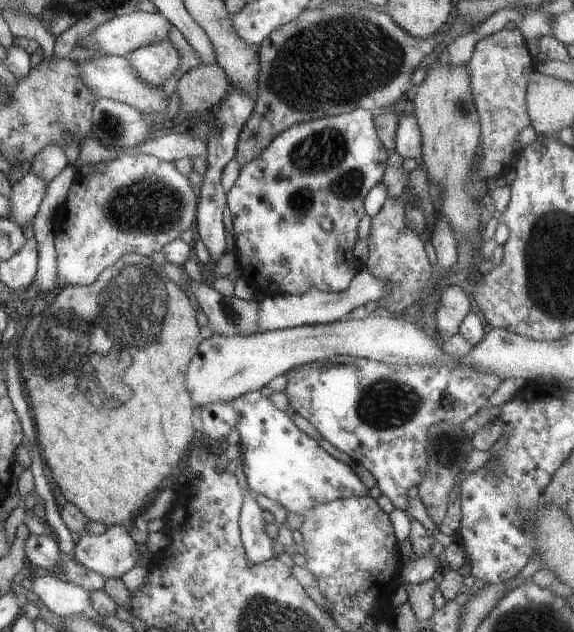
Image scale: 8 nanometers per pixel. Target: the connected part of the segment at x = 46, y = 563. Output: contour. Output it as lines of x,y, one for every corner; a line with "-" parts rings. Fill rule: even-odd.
29,534
22,543
24,557
40,572
57,569
60,562
57,542
46,535

